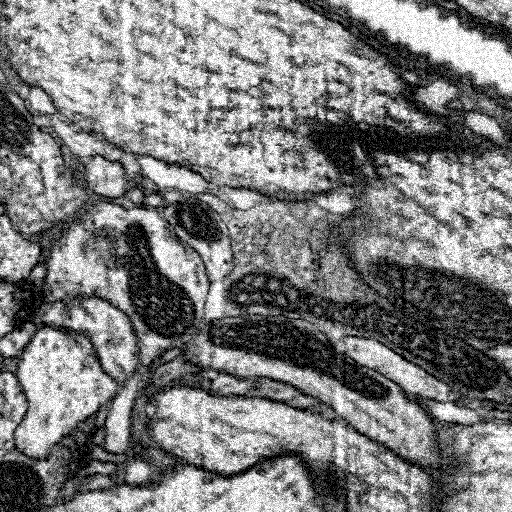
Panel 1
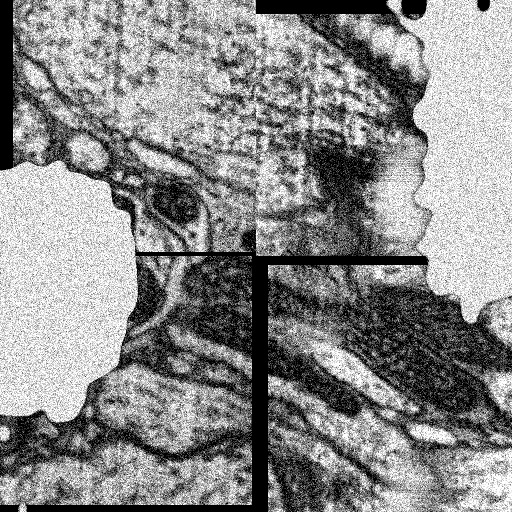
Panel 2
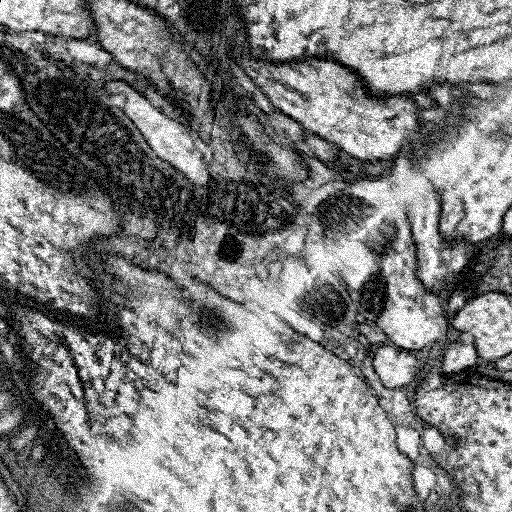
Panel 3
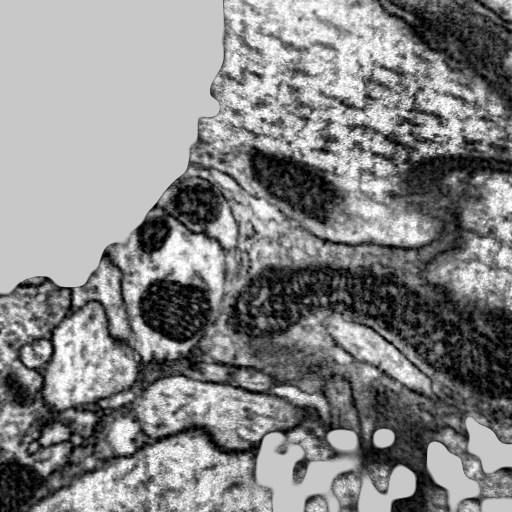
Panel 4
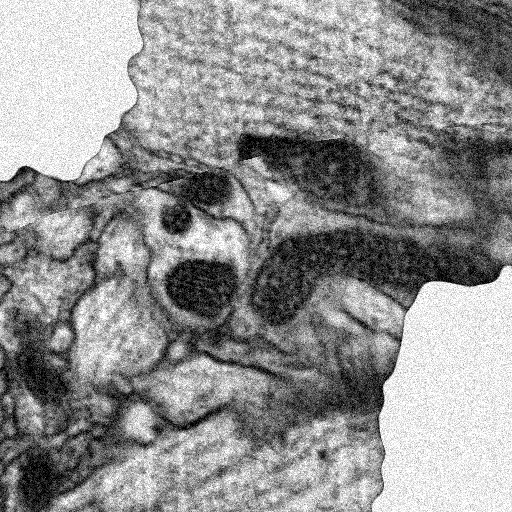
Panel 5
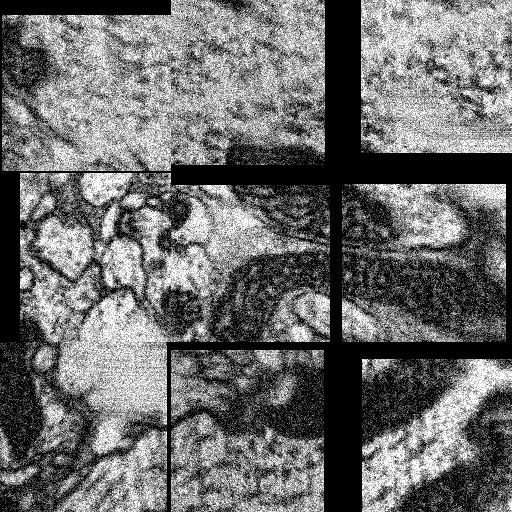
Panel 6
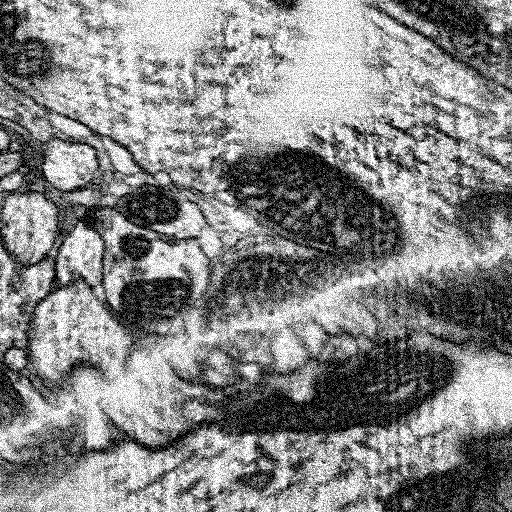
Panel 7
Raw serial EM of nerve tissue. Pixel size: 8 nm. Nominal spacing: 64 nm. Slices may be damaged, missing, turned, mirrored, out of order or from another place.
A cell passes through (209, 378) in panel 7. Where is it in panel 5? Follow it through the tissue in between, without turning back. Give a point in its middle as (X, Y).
(263, 355)

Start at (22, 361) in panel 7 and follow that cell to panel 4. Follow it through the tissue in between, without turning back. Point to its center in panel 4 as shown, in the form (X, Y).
(36, 357)

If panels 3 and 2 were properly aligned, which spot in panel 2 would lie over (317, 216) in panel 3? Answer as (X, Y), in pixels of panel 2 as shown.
(164, 289)

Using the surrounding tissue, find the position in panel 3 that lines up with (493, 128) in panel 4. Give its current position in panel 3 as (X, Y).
(27, 334)

